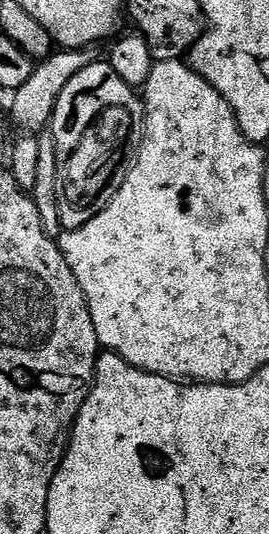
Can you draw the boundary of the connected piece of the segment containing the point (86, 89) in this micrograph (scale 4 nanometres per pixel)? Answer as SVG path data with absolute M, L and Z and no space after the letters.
M108 61L92 63L67 81L51 124L57 146L59 221L64 230L87 225L119 193L119 185L123 185L137 156L144 128L142 96L121 80Z

